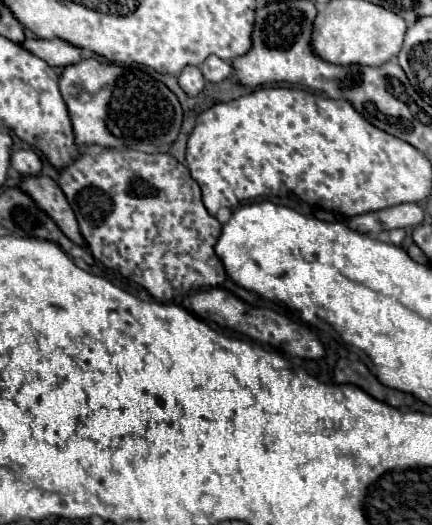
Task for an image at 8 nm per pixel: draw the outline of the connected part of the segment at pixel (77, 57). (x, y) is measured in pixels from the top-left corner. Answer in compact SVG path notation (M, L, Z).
M30 38L22 44L26 50L34 52L38 58L46 60L50 66L68 66L82 60L82 48L64 42L60 38L54 40L42 40L42 38Z

